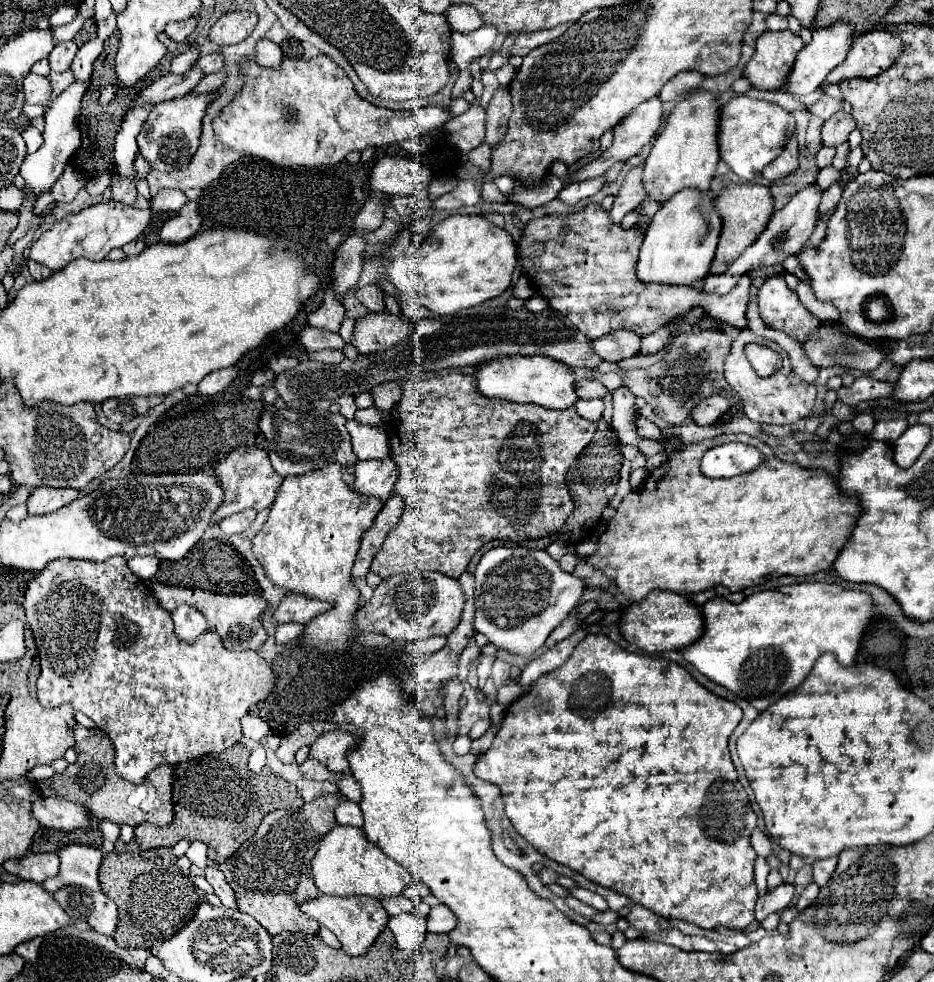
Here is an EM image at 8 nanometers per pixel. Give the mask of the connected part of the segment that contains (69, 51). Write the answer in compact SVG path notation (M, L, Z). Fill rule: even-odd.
M61 42L61 44L57 44L51 50L51 54L49 54L51 72L65 72L65 70L69 70L75 54L77 54L77 44L75 42Z

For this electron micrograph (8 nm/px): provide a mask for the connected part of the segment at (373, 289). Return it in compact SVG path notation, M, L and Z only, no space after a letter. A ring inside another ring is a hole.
M367 284L355 290L357 300L369 310L369 312L383 312L385 304L383 304L383 290L377 284Z

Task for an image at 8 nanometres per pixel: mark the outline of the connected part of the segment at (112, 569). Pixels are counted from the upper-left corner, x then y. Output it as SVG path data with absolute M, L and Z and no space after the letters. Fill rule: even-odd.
M121 556L101 564L69 558L49 562L27 586L23 608L39 650L41 676L37 680L37 696L41 706L71 704L77 712L89 716L113 740L117 776L133 784L139 784L159 764L181 764L201 754L225 752L235 746L243 736L241 718L253 704L265 700L277 682L273 668L257 652L225 650L211 628L191 646L181 642L173 632L171 614L129 572L127 560Z

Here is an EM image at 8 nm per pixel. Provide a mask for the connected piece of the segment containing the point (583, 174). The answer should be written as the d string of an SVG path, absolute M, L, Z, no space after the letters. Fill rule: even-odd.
M659 96L647 100L645 104L639 104L625 120L621 120L621 124L617 124L617 128L613 128L613 134L615 134L613 146L607 148L607 150L605 150L599 158L595 158L593 162L589 162L583 170L579 170L577 174L571 174L569 182L597 178L597 176L601 176L601 172L605 172L607 168L611 168L615 162L619 162L619 160L625 162L625 160L629 160L631 156L639 154L639 150L641 150L645 144L649 144L649 142L657 136L657 130L659 130L659 126L661 126L661 120L663 120L663 100L661 100Z

